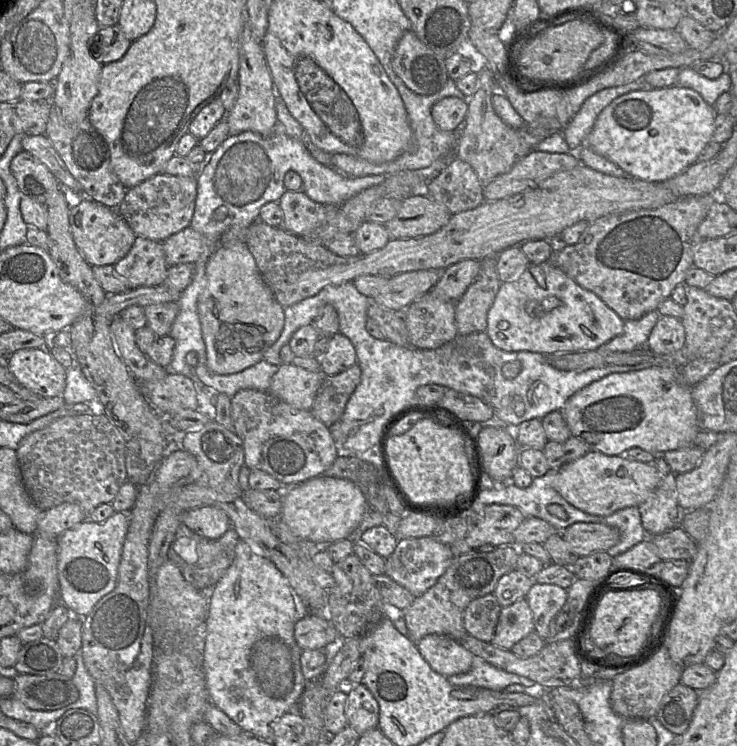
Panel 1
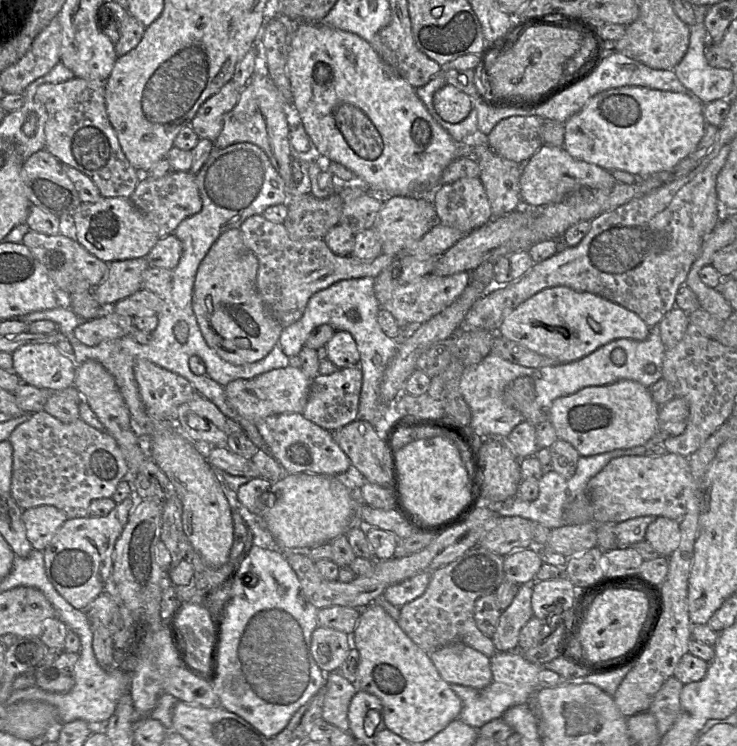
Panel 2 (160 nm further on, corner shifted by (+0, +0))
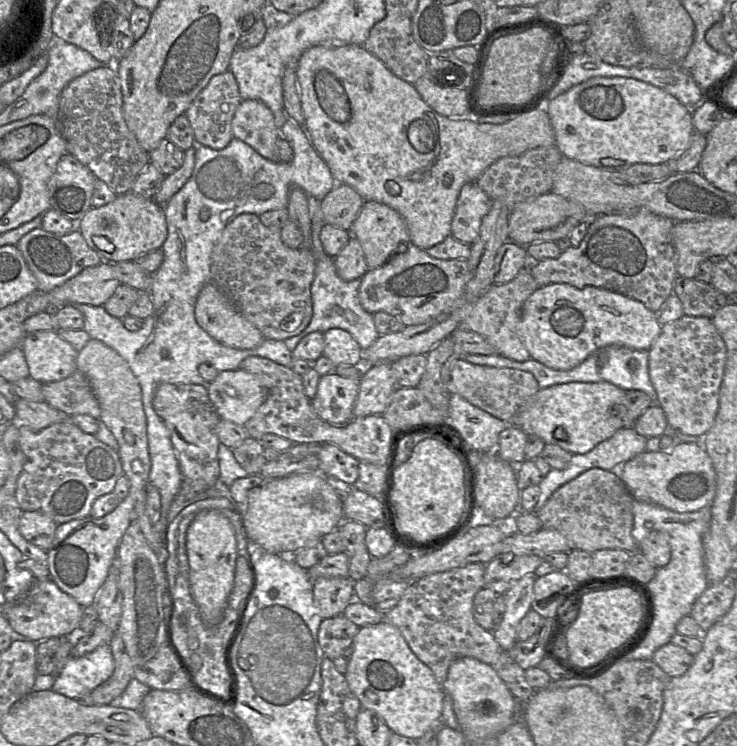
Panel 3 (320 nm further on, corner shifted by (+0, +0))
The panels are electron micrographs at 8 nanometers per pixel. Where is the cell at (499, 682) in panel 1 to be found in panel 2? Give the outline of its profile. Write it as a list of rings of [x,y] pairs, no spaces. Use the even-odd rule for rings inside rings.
[[[497,651],[490,657],[490,665],[492,681],[485,688],[476,689],[450,684],[451,690],[460,697],[463,703],[458,719],[477,730],[487,722],[501,718],[510,707],[527,703],[529,697],[539,690],[538,674],[542,666],[526,660],[520,651]]]

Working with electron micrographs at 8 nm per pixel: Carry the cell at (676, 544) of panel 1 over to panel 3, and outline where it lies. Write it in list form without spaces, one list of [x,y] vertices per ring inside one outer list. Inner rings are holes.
[[[592,468],[562,485],[537,512],[543,528],[563,534],[571,549],[594,553],[603,549],[621,549],[629,553],[639,551],[632,537],[633,497],[617,471]]]

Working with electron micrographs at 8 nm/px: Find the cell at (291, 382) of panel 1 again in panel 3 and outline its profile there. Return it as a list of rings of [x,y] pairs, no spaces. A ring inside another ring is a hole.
[[[242,369],[219,372],[206,390],[220,419],[240,426],[254,416],[268,395],[268,390],[260,383],[257,376]]]

